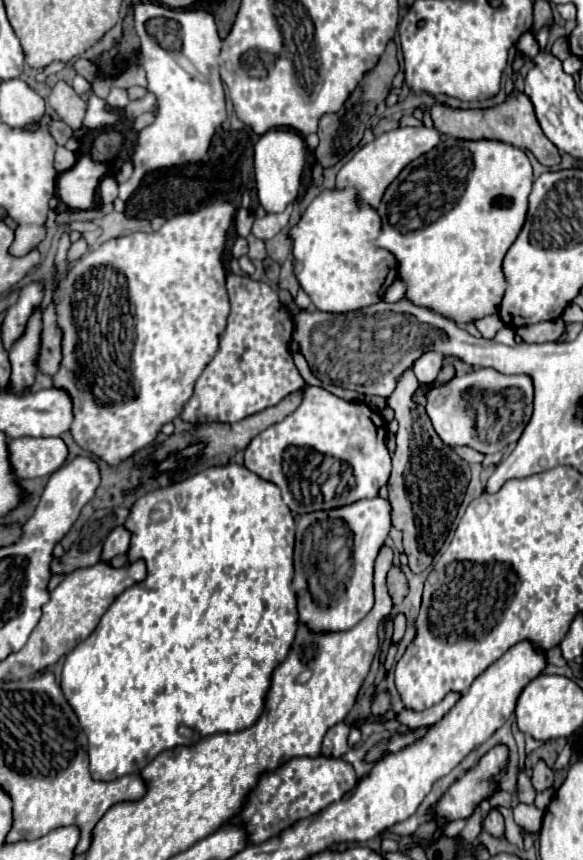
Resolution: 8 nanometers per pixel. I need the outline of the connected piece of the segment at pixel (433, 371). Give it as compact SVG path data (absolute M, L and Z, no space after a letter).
M428 351L422 357L418 357L414 361L414 373L416 373L418 381L424 385L430 385L442 367L442 361L444 361L444 357L440 357L440 353L436 353L436 351Z

